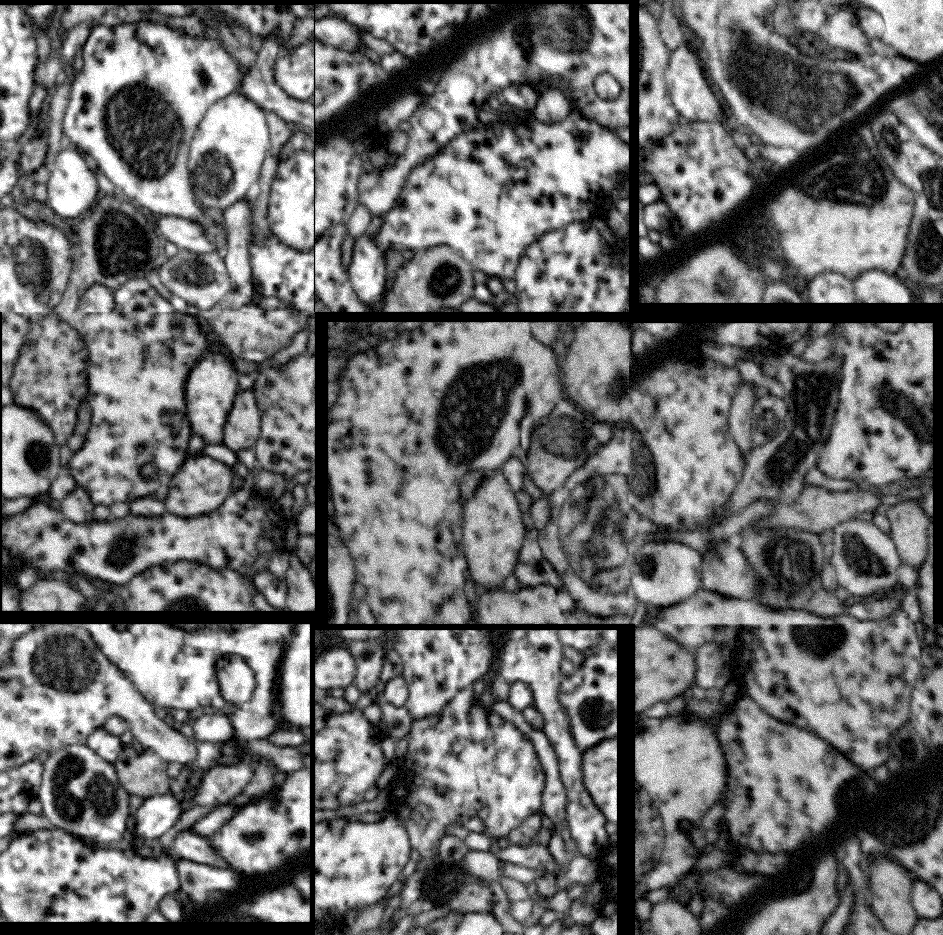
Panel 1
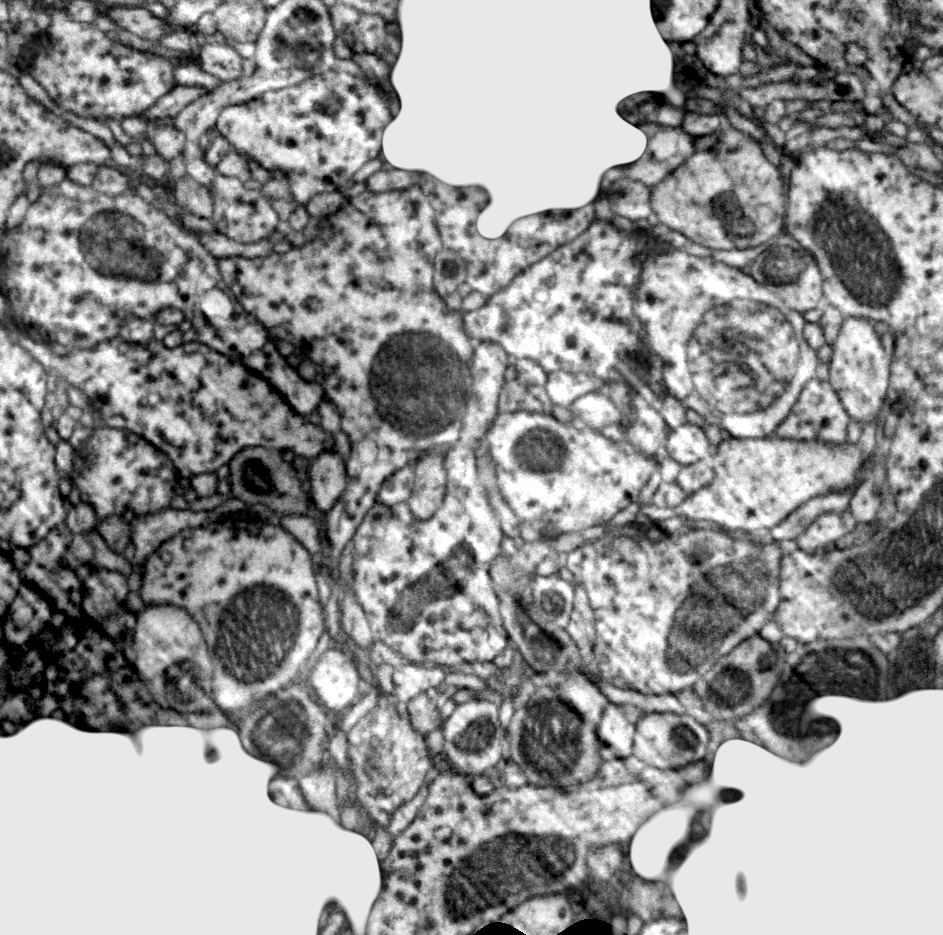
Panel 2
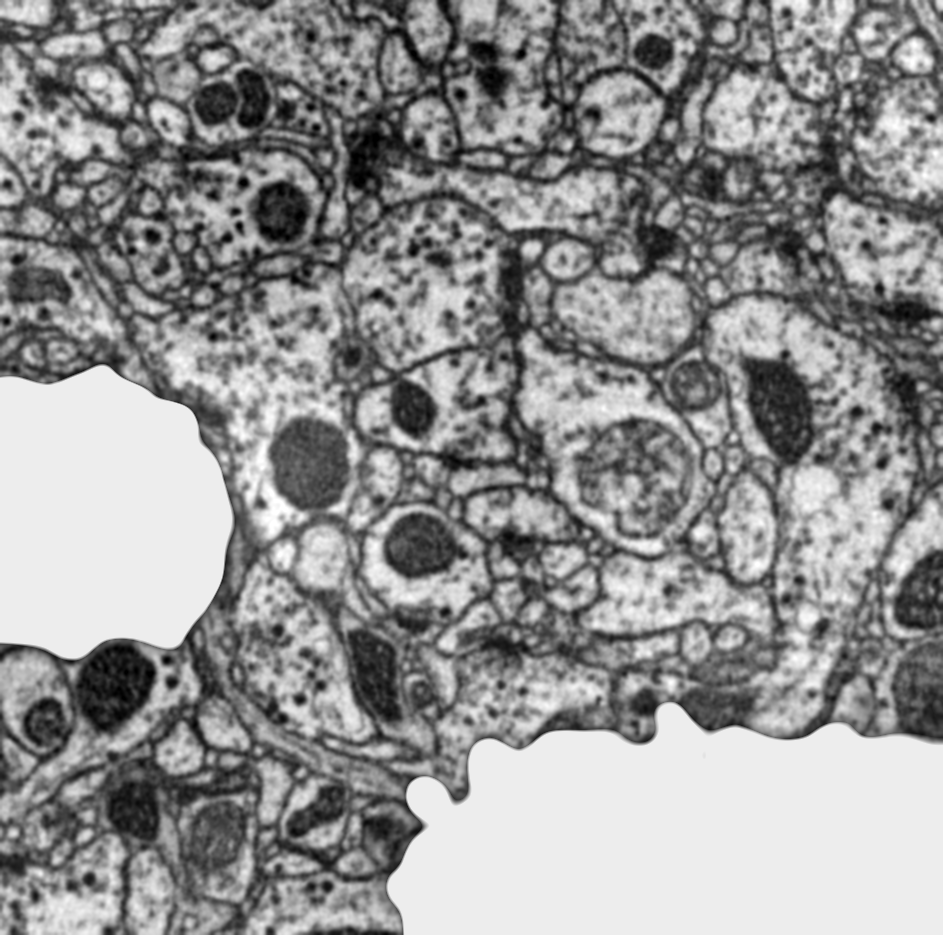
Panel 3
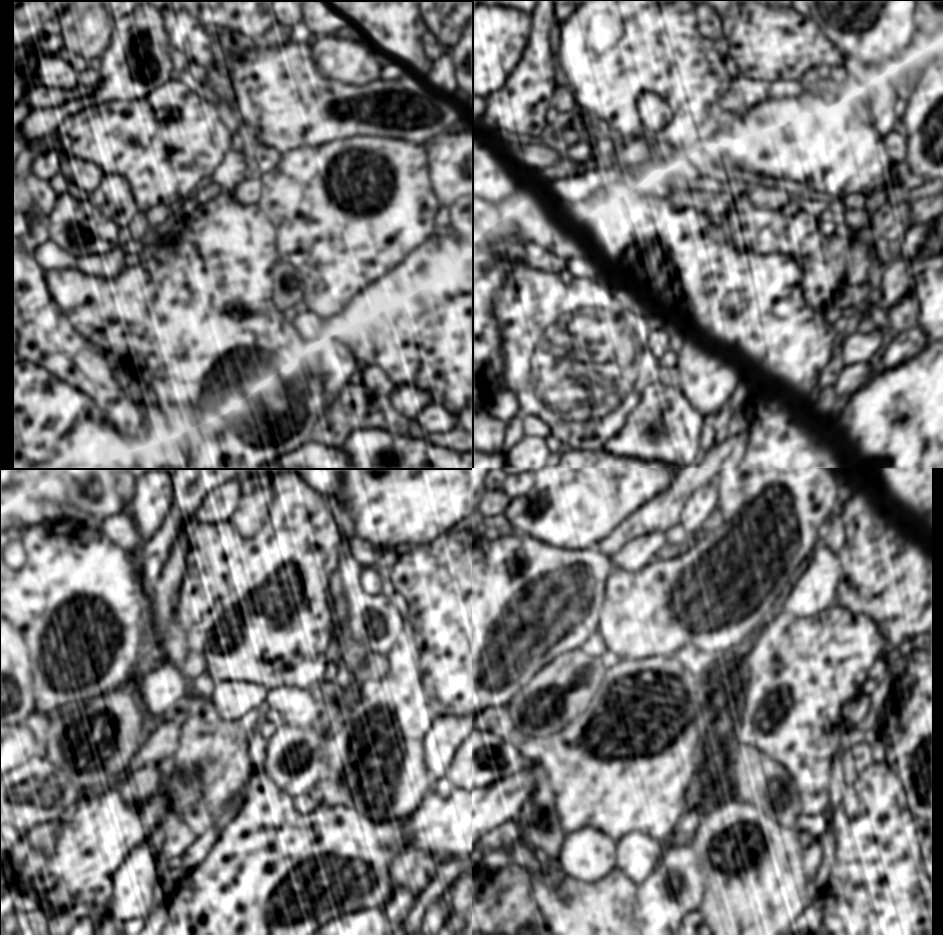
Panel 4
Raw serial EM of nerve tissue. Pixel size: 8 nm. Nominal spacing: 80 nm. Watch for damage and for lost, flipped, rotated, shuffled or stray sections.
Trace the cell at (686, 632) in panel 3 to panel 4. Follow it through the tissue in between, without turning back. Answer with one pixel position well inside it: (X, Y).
(635, 556)

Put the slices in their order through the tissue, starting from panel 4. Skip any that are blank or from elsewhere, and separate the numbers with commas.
4, 2, 1, 3

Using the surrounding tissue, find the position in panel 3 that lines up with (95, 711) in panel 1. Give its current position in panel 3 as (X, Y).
(225, 25)

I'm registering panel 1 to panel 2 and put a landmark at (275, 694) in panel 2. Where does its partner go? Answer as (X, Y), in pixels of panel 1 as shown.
(127, 194)

